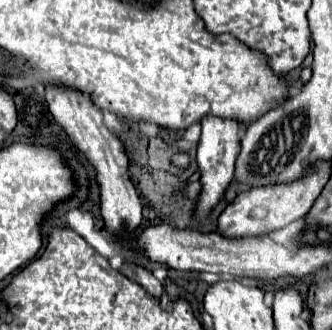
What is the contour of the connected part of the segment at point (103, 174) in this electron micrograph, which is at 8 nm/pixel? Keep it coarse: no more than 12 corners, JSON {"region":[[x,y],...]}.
{"region":[[44,87],[48,109],[98,173],[102,217],[120,237],[142,223],[124,141],[90,95]]}

